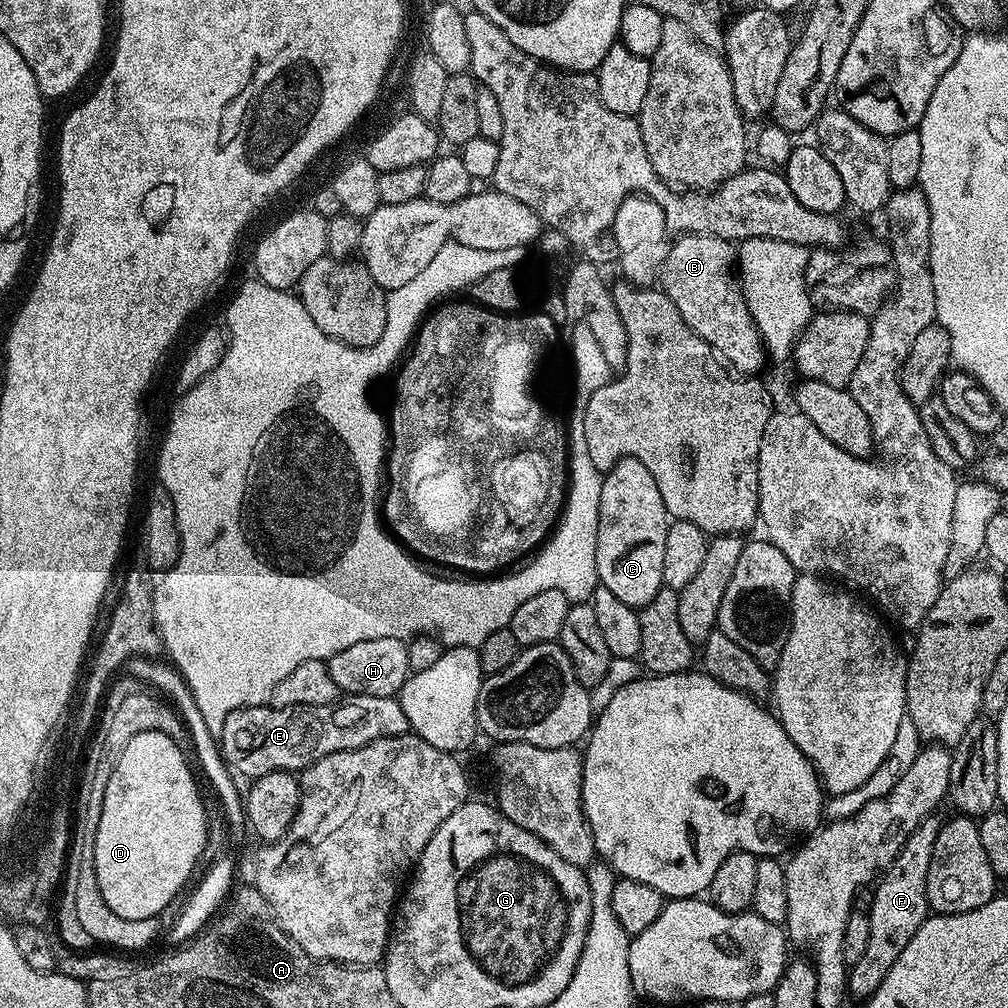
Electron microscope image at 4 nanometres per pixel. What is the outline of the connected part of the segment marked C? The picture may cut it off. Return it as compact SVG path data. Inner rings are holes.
M624 456L609 472L603 473L598 502L598 538L596 539L596 578L599 587L610 590L626 606L642 609L664 587L662 561L666 559L666 530L670 517L658 494L654 474L638 462Z

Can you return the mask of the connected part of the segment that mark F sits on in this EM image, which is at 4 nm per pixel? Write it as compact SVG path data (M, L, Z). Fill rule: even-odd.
M931 816L923 820L910 838L903 844L891 866L883 871L874 888L874 906L867 912L870 922L870 942L858 958L848 969L847 991L857 1002L863 1002L882 986L882 978L890 974L890 966L898 962L898 954L910 946L910 938L918 934L930 915L928 895L926 894L926 877L929 874L930 858L933 856L933 844L937 840L941 821Z

